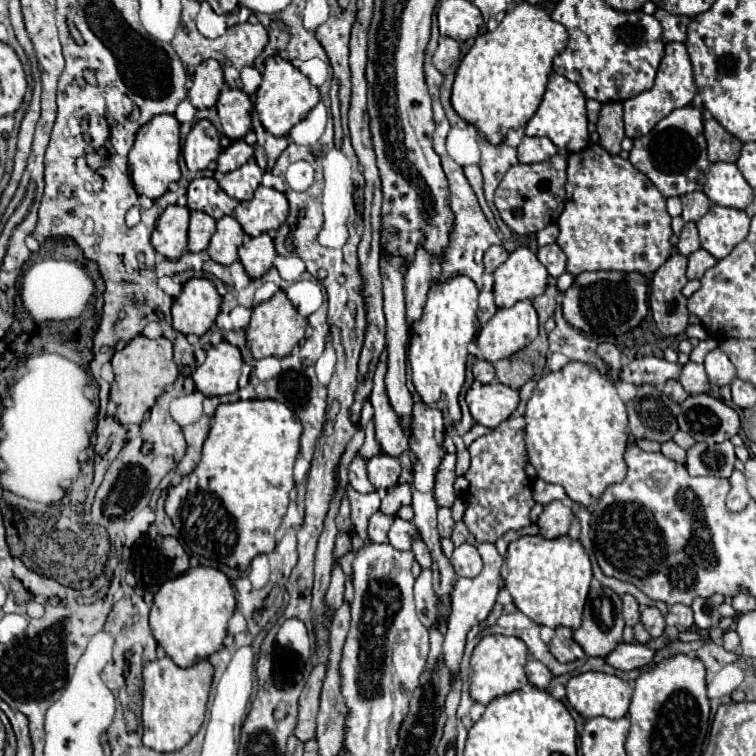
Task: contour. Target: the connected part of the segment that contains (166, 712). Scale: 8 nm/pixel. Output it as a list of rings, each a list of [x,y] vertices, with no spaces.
[[[164,656],[144,666],[144,690],[142,690],[144,746],[156,752],[176,752],[192,740],[192,736],[200,730],[204,722],[212,674],[214,674],[214,668],[208,660],[202,660],[190,668],[180,668],[168,656]]]

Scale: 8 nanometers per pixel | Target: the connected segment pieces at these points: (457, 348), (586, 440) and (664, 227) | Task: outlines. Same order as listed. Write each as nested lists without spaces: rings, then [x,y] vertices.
[[[454,274],[444,282],[432,284],[422,318],[412,324],[412,336],[408,344],[408,362],[412,368],[412,382],[416,392],[426,404],[436,404],[448,416],[448,430],[460,420],[458,394],[464,384],[468,344],[476,336],[476,310],[478,288],[472,278]]]
[[[568,362],[558,372],[544,374],[528,400],[526,406],[526,450],[528,460],[536,468],[538,478],[560,484],[568,498],[574,500],[580,506],[590,506],[594,500],[598,500],[608,488],[608,484],[616,484],[616,480],[624,480],[626,464],[624,464],[624,450],[626,450],[626,426],[628,426],[628,414],[626,406],[620,400],[614,382],[600,374],[594,364],[584,362]]]
[[[590,144],[584,152],[568,154],[568,182],[566,182],[566,206],[558,218],[560,236],[556,244],[568,258],[566,270],[574,276],[588,270],[622,270],[650,276],[668,260],[672,252],[670,214],[666,212],[666,200],[658,188],[632,164],[620,156],[608,154],[602,146]]]

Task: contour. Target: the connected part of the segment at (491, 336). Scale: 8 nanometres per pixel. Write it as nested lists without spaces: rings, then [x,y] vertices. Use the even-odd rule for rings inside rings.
[[[530,300],[516,302],[512,308],[498,310],[480,330],[478,348],[482,358],[498,362],[510,358],[538,336],[538,314]]]

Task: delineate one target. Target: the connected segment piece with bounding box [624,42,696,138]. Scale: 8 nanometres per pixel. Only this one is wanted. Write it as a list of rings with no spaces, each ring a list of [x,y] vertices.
[[[682,42],[666,44],[664,58],[660,62],[654,86],[630,100],[624,100],[624,130],[628,138],[640,138],[648,134],[664,116],[668,116],[674,108],[688,106],[692,98],[696,96],[696,84],[692,74],[692,64],[686,52],[686,46]]]

